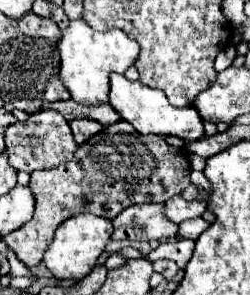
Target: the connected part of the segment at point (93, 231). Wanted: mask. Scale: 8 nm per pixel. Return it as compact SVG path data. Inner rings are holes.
M79 213L67 219L55 233L51 247L45 253L45 265L57 279L83 279L95 267L99 255L105 251L113 233L113 225L109 219L97 217L93 213Z

